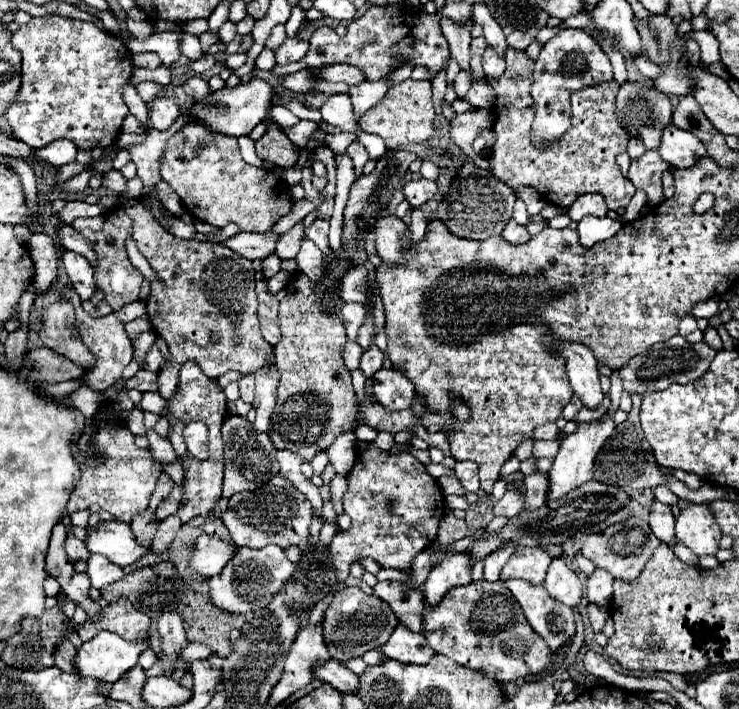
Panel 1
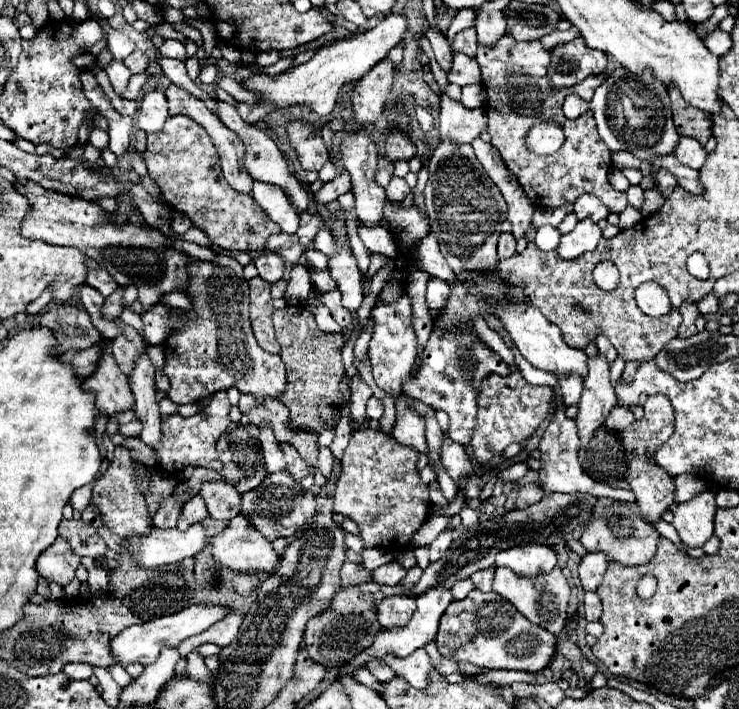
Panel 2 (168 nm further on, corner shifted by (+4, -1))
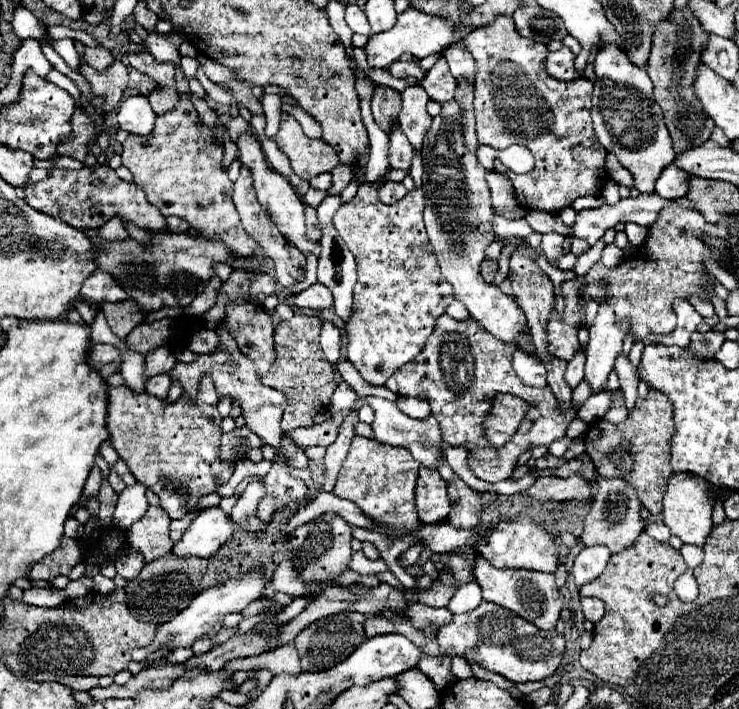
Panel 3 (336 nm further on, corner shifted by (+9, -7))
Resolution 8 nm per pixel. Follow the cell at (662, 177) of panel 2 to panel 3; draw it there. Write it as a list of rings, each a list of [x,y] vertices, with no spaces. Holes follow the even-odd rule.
[[[674,163],[668,165],[662,175],[658,177],[656,183],[656,193],[664,199],[678,199],[686,195],[686,181],[688,181],[688,173],[682,171],[680,167],[676,167]]]

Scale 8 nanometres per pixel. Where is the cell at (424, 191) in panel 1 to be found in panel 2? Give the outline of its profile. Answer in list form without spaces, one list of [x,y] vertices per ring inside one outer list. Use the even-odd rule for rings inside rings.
[[[393,177],[389,181],[389,185],[385,187],[385,193],[387,193],[389,201],[403,201],[407,197],[407,193],[409,193],[409,185],[405,183],[405,179]]]

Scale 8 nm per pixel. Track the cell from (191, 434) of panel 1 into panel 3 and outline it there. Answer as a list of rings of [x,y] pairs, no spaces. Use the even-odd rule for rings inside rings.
[[[202,377],[200,391],[196,403],[182,395],[176,403],[166,403],[156,399],[148,393],[134,393],[128,387],[108,387],[108,431],[114,449],[118,451],[120,459],[126,461],[130,471],[134,473],[136,481],[144,483],[150,491],[160,497],[160,505],[172,519],[184,517],[188,511],[196,511],[196,501],[202,495],[214,493],[218,485],[228,483],[232,477],[232,467],[228,463],[218,461],[218,447],[222,437],[222,417],[218,413],[218,395],[214,391],[214,383],[210,377]]]

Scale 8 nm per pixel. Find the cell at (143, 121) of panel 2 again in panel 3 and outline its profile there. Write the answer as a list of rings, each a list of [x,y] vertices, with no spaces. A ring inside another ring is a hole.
[[[132,95],[120,103],[116,121],[120,129],[136,135],[148,135],[154,127],[156,113],[152,111],[152,105],[148,103],[146,95]]]

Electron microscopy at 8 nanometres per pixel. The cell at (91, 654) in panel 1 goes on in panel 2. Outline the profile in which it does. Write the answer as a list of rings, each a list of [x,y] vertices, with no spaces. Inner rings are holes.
[[[193,603],[191,607],[181,609],[175,615],[167,615],[167,617],[159,617],[141,625],[133,625],[127,627],[123,633],[119,633],[117,639],[111,641],[113,647],[113,655],[117,657],[117,663],[127,667],[129,663],[141,663],[141,665],[149,665],[153,663],[163,647],[177,647],[183,639],[191,637],[191,635],[199,635],[205,629],[209,629],[211,625],[215,625],[217,621],[221,621],[223,617],[227,617],[231,613],[229,607],[221,607],[221,605],[205,605],[205,603]]]

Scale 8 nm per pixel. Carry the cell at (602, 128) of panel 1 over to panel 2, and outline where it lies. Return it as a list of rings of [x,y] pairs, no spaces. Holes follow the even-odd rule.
[[[503,35],[493,47],[483,47],[477,45],[477,63],[481,67],[481,83],[483,89],[487,93],[487,119],[489,119],[489,135],[493,137],[493,147],[497,147],[497,151],[501,153],[505,165],[509,167],[509,171],[519,179],[523,191],[527,193],[527,197],[533,201],[533,205],[537,207],[561,207],[563,203],[573,203],[579,195],[583,193],[593,193],[597,195],[613,213],[621,213],[627,207],[627,195],[615,191],[609,181],[607,181],[607,173],[611,171],[611,151],[607,149],[607,145],[601,141],[597,127],[593,125],[593,113],[587,111],[577,119],[567,119],[561,111],[563,99],[569,93],[579,95],[585,101],[591,101],[597,85],[601,85],[601,81],[605,81],[605,75],[601,77],[587,77],[585,81],[573,85],[573,87],[563,87],[563,89],[553,89],[547,83],[547,71],[549,71],[549,63],[551,63],[551,51],[547,51],[541,41],[515,41],[511,35]],[[525,119],[555,119],[559,121],[563,133],[565,133],[565,143],[561,145],[561,149],[553,155],[533,155],[527,149],[527,143],[521,139],[523,129],[527,131],[527,127],[523,127]]]

